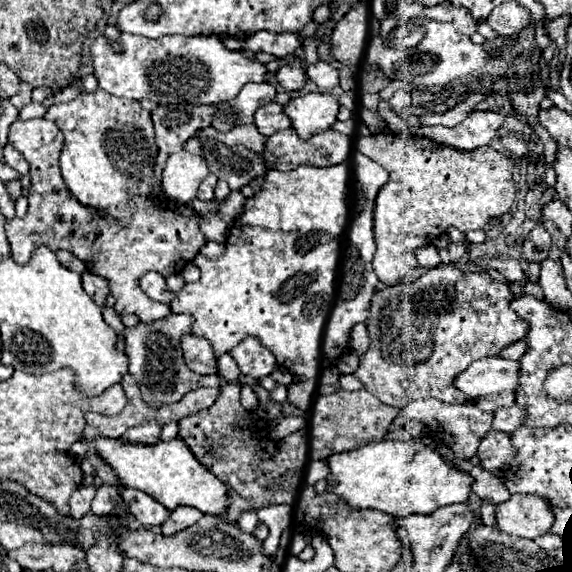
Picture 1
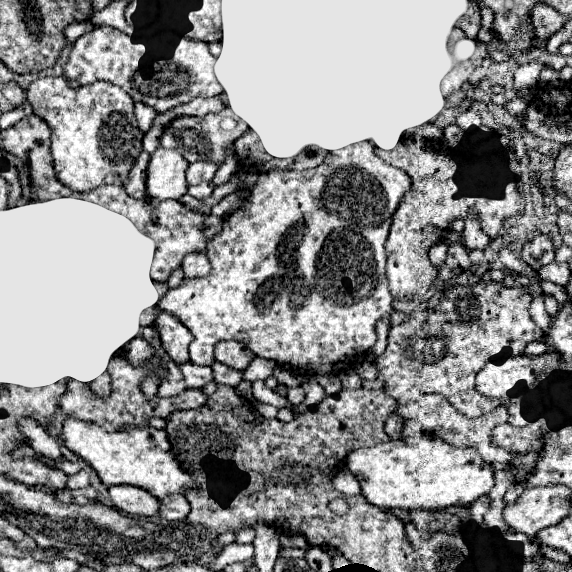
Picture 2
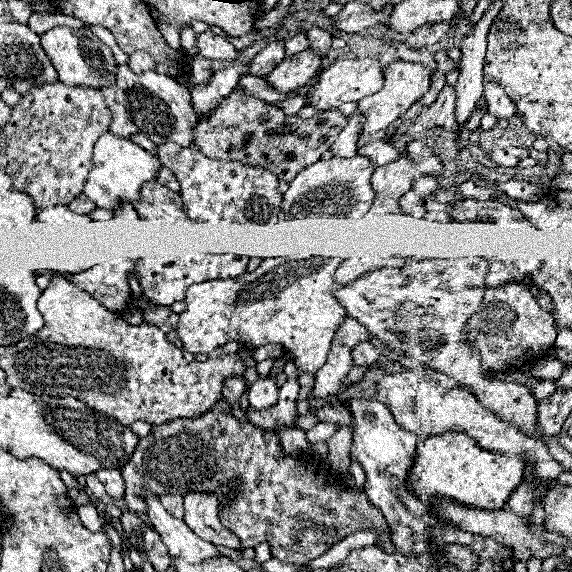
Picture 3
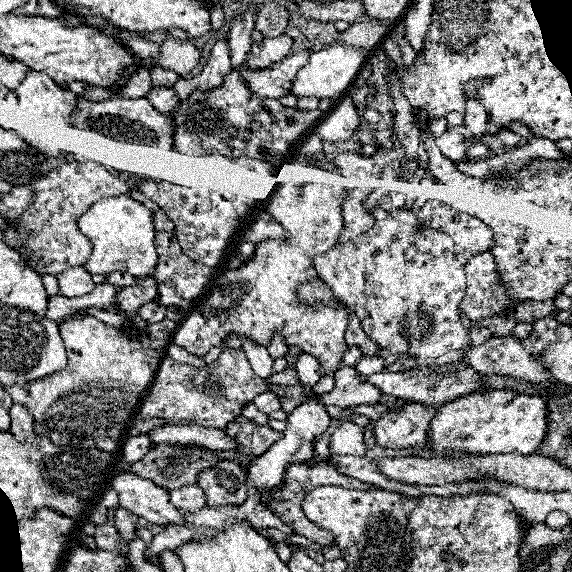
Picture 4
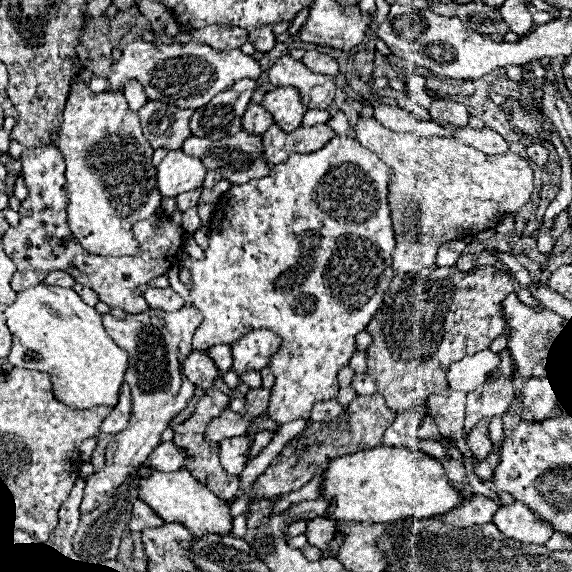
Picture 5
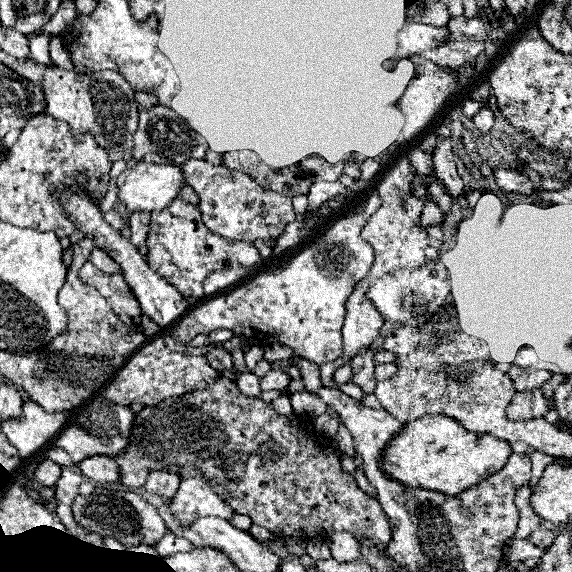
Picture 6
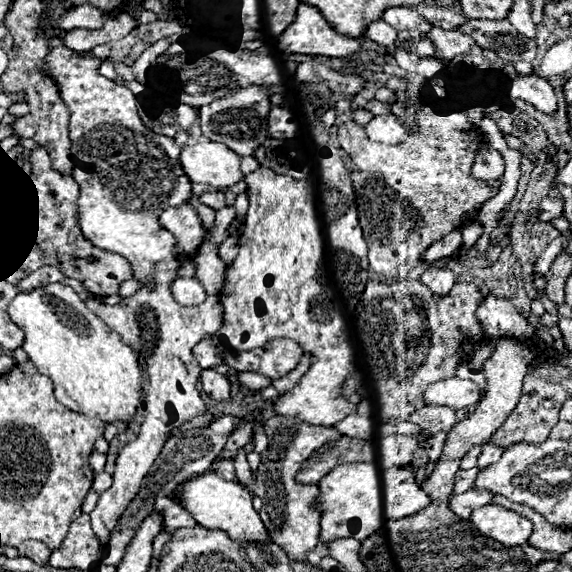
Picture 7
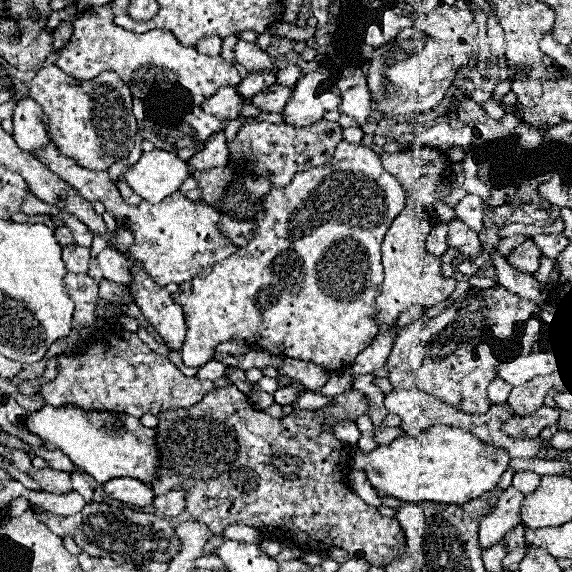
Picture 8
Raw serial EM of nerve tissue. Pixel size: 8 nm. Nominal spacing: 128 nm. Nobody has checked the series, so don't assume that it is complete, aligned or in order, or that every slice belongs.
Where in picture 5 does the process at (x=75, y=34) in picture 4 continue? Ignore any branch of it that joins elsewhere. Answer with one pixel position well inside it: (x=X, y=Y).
(x=191, y=75)

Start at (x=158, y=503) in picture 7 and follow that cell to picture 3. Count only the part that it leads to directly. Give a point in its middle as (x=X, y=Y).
(x=113, y=481)

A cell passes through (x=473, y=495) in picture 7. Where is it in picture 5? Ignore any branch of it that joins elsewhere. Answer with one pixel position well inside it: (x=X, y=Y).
(x=480, y=511)

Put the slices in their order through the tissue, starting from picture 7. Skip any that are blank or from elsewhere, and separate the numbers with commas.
7, 5, 1, 2, 8, 6, 3, 4

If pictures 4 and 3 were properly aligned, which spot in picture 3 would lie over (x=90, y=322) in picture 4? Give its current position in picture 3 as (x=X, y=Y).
(x=67, y=291)

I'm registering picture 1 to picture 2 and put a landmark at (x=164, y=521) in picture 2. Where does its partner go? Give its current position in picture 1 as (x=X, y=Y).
(x=169, y=522)

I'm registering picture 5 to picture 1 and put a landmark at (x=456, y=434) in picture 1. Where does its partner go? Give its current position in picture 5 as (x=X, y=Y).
(x=458, y=431)

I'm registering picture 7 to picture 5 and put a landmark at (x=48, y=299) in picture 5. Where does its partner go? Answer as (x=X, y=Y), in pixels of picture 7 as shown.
(x=44, y=287)

